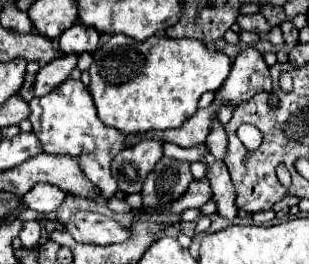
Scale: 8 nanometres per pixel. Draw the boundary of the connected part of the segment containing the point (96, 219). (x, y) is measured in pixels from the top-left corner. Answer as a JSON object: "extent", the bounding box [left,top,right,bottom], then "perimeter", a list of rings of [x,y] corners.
{"extent":[64,211,130,245],"perimeter":[[[78,211],[64,225],[66,225],[66,231],[78,243],[112,245],[112,243],[122,243],[130,237],[130,231],[118,225],[112,217],[90,213],[90,211]]]}

